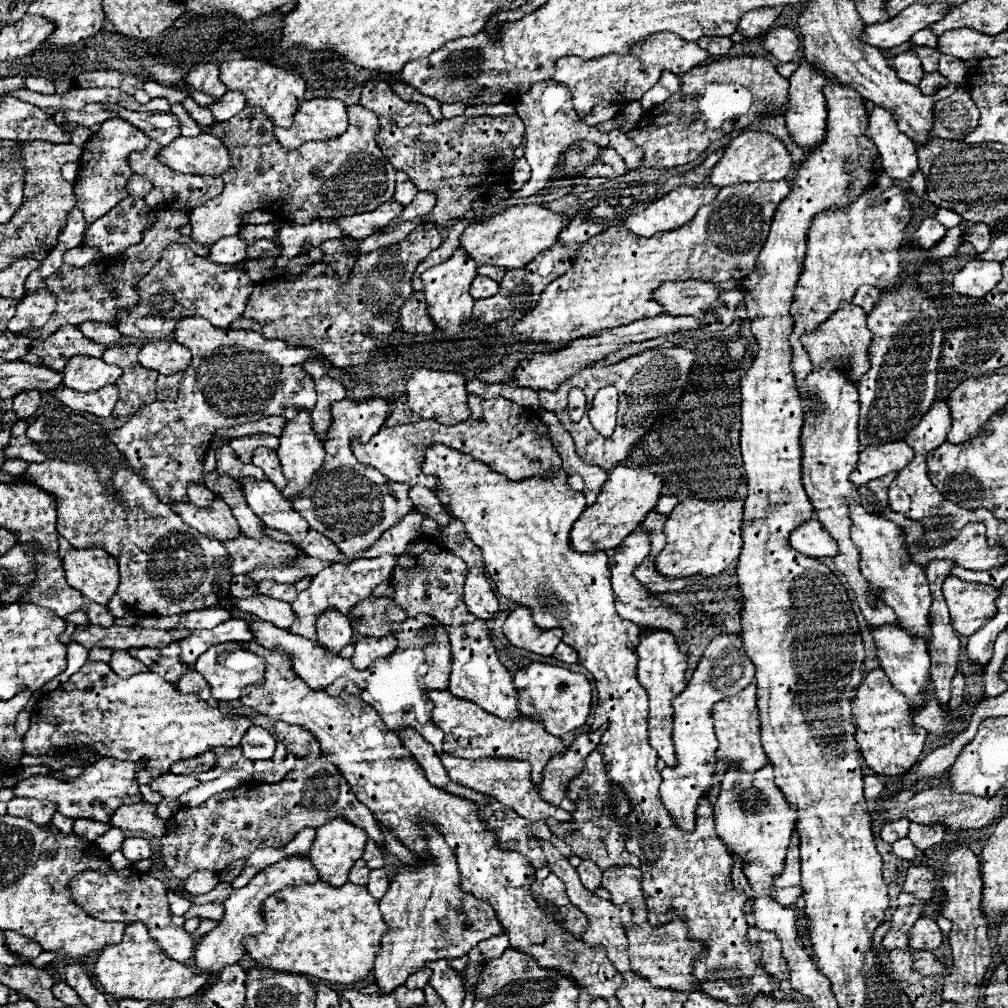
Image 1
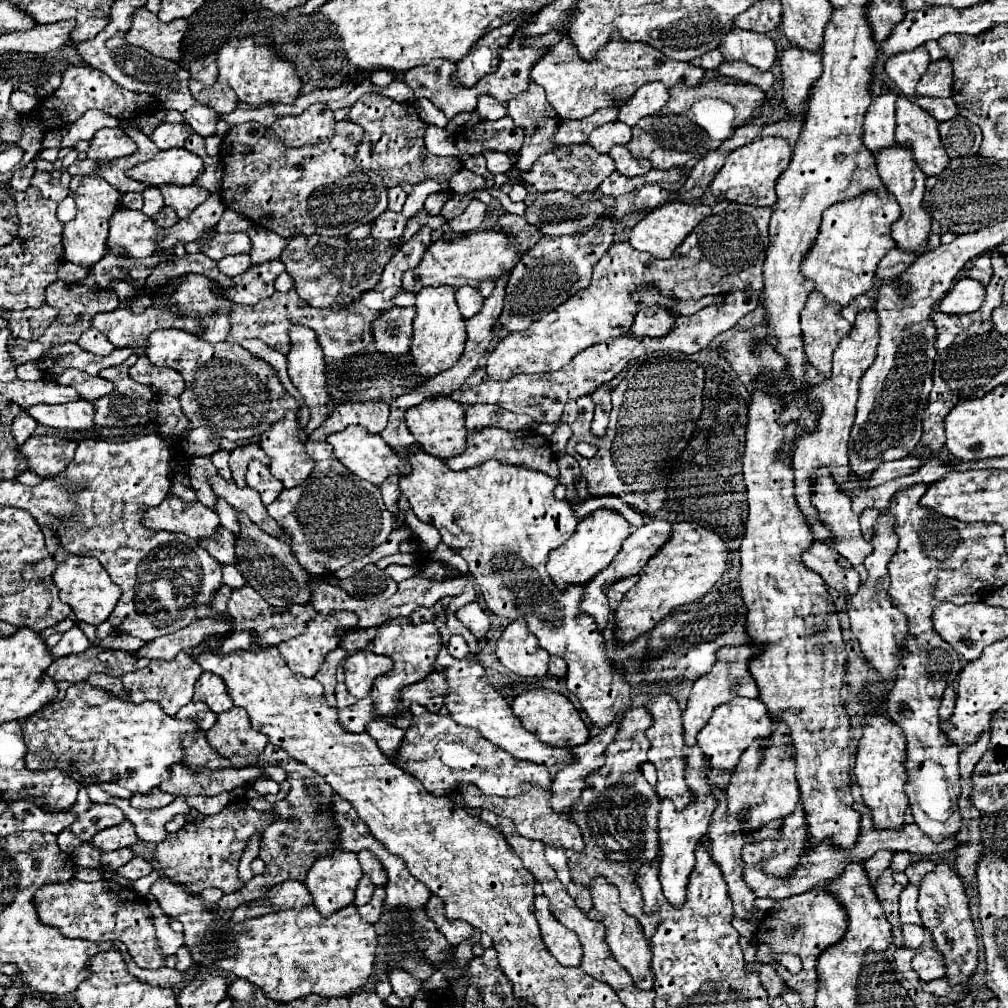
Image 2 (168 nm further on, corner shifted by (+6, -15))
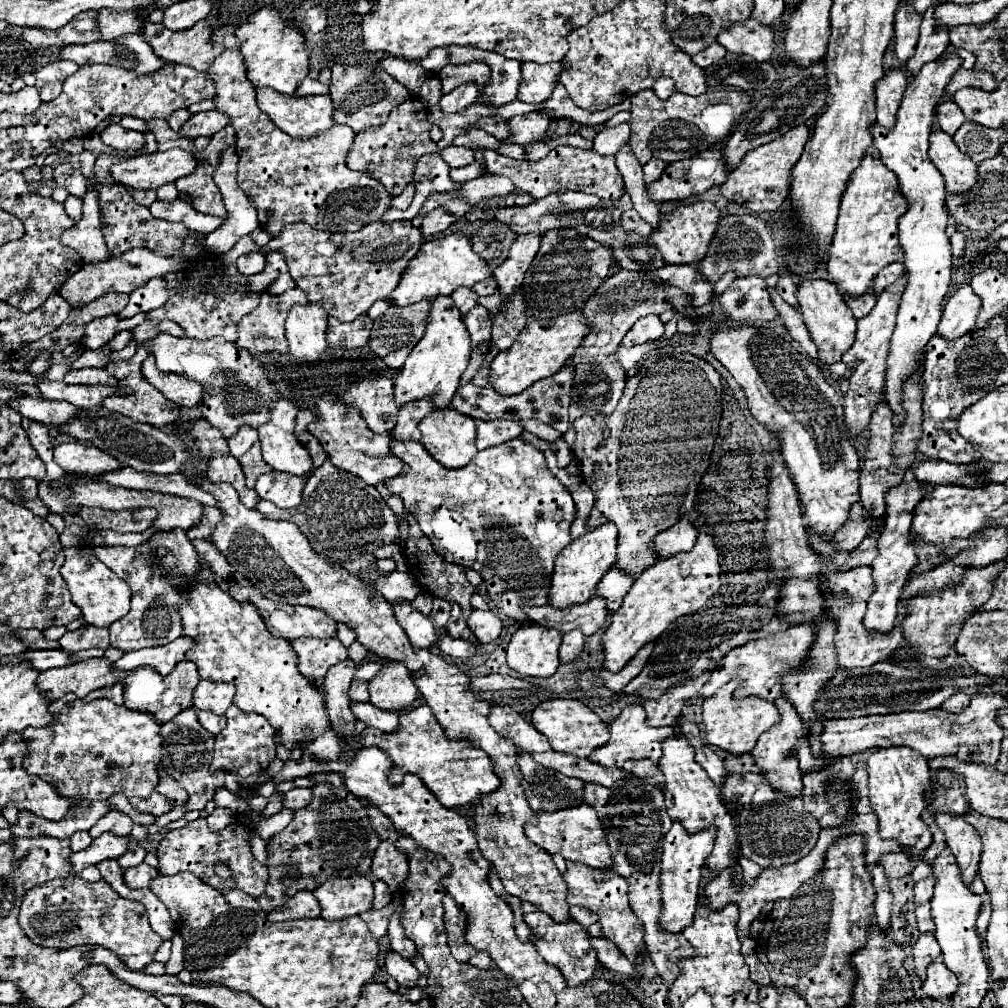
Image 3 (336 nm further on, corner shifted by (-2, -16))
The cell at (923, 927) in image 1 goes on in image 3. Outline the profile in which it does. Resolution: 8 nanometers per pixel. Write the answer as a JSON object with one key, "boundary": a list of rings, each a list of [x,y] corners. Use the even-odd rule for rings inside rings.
{"boundary":[[[932,962],[928,966],[928,976],[922,982],[922,990],[928,998],[946,1002],[958,990],[958,978],[942,962]]]}

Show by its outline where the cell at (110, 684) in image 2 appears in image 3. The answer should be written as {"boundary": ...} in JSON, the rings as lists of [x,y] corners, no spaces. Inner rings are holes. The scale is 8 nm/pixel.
{"boundary":[[[118,682],[118,684],[108,686],[108,688],[98,688],[98,690],[90,692],[84,700],[86,700],[86,702],[92,702],[92,700],[98,700],[98,698],[108,698],[108,700],[112,700],[112,702],[116,702],[116,704],[122,704],[122,702],[124,702],[124,700],[122,700],[122,684]]]}

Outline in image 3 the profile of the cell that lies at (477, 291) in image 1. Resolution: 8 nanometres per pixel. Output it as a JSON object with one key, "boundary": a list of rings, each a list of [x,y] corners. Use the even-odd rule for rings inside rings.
{"boundary":[[[456,288],[456,290],[450,294],[450,298],[454,300],[456,308],[458,308],[462,314],[466,314],[470,308],[474,308],[474,306],[476,306],[476,300],[478,300],[478,296],[476,296],[476,292],[474,292],[472,288]]]}

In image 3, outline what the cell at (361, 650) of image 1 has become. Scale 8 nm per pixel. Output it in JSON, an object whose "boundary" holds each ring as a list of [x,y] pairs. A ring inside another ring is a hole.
{"boundary":[[[384,664],[380,674],[368,682],[370,702],[388,712],[398,712],[402,708],[410,708],[412,702],[420,696],[408,668],[404,664],[392,666]]]}

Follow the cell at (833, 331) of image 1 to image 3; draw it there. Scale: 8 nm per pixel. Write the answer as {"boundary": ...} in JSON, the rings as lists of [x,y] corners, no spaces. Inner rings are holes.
{"boundary":[[[806,276],[806,278],[798,280],[796,298],[800,302],[800,310],[802,310],[808,330],[812,334],[812,340],[818,346],[818,360],[822,364],[838,362],[840,356],[854,344],[854,336],[856,336],[856,318],[850,312],[850,308],[846,308],[838,288],[832,282]]]}

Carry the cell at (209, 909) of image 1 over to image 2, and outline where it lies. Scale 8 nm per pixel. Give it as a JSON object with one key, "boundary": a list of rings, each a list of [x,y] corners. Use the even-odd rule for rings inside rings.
{"boundary":[[[148,895],[146,901],[148,901],[148,907],[150,907],[150,913],[154,915],[156,937],[158,937],[158,941],[160,941],[162,953],[164,953],[164,955],[174,955],[176,949],[183,944],[184,935],[182,932],[172,931],[172,927],[166,923],[166,915],[164,915],[164,911],[160,909],[160,905],[158,905],[156,901],[150,901],[150,899],[154,899],[154,897]]]}

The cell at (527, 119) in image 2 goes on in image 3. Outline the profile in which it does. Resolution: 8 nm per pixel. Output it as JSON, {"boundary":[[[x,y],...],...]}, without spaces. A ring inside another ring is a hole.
{"boundary":[[[524,62],[522,82],[518,86],[518,100],[530,104],[542,104],[544,100],[550,98],[560,72],[562,72],[560,62],[550,62],[550,64]]]}

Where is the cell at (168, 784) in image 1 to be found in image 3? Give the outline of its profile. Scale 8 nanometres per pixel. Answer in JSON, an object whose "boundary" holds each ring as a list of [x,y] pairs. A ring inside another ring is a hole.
{"boundary":[[[152,792],[148,798],[128,798],[130,804],[144,814],[152,814],[152,816],[162,816],[166,812],[170,812],[170,804],[166,804],[166,798],[158,792]]]}

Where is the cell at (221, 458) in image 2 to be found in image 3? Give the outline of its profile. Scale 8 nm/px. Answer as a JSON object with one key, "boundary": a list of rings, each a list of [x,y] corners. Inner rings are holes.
{"boundary":[[[242,426],[234,436],[228,438],[228,446],[230,446],[230,454],[240,458],[246,450],[250,450],[250,446],[258,440],[258,432],[256,428],[250,426]]]}

